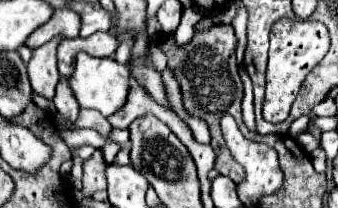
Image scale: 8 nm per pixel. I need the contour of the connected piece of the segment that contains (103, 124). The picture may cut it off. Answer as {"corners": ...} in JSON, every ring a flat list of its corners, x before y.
{"corners":[[80,109,80,119,76,119,76,127,70,127,72,131,76,129,96,129,98,133,102,133,104,137,110,135,110,123,106,121,104,115,100,115,98,111,92,111,92,109]]}

